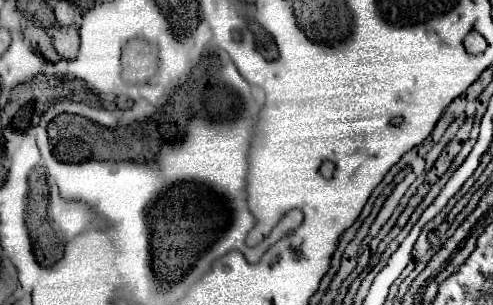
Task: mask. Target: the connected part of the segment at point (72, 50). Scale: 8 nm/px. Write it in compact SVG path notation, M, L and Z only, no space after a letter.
M56 25L52 41L54 41L54 47L62 59L74 59L78 53L78 43L80 43L78 27L76 25L70 25L70 27Z

